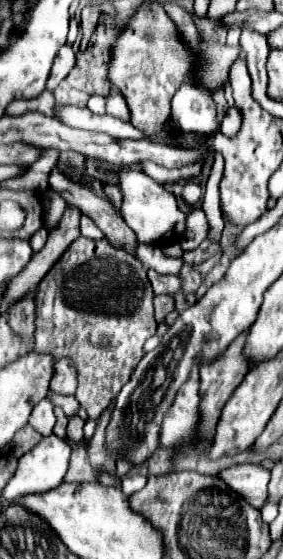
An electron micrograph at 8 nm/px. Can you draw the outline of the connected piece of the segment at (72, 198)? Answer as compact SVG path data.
M53 168L49 174L49 186L57 194L61 194L69 204L75 204L75 208L79 208L81 214L89 216L95 222L95 226L111 240L113 246L123 248L127 252L131 252L137 246L131 228L121 220L121 216L111 208L111 204L99 198L93 190L71 182L57 168Z

